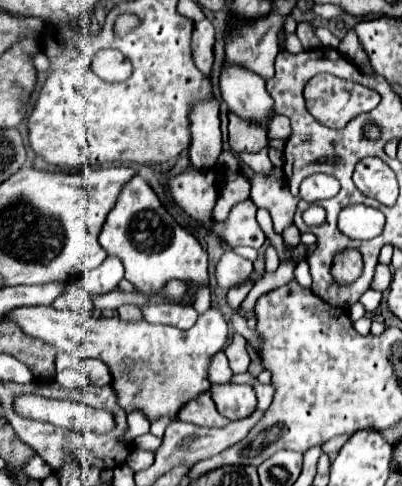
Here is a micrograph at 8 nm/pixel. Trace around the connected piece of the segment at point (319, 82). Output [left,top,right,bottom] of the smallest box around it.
[303,74,381,128]

